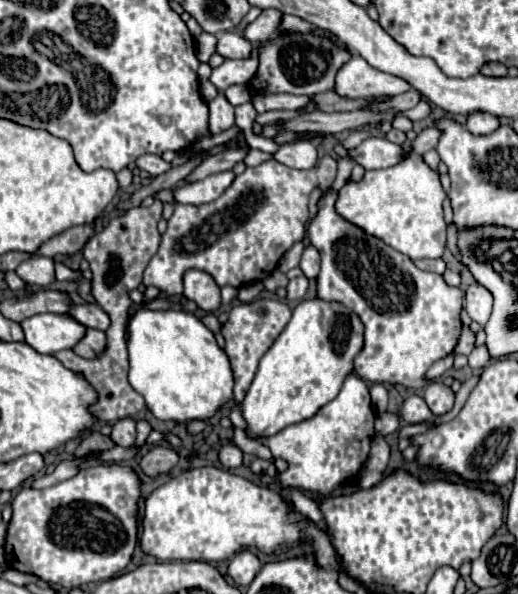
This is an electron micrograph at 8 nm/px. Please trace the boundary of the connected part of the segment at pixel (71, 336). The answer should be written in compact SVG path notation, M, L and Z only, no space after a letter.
M36 314L22 322L26 344L40 354L56 354L74 348L86 334L86 326L70 314Z

